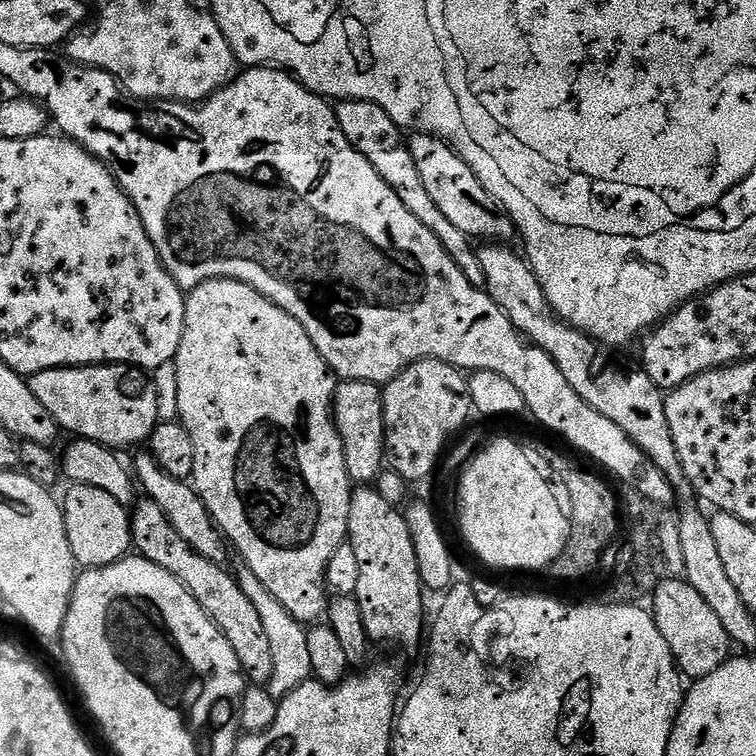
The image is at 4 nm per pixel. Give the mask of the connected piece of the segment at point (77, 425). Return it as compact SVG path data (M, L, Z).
M90 364L87 366L81 366L78 368L51 368L50 370L42 370L41 372L34 373L33 376L27 377L28 385L30 390L34 394L34 398L38 398L38 402L42 402L42 406L46 406L46 410L51 416L56 420L57 425L61 429L64 428L68 432L73 432L71 435L73 437L87 440L94 444L102 444L105 448L110 448L113 450L121 450L120 448L126 448L128 446L134 446L138 443L140 445L145 443L152 435L153 430L159 423L159 416L157 414L157 394L155 387L151 384L151 381L146 380L147 376L141 369L132 367L126 364Z

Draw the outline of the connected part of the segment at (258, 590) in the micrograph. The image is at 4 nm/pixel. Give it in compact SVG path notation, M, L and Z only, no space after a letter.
M239 567L235 571L235 577L239 582L239 586L242 587L242 592L246 598L250 599L250 602L254 605L254 610L258 612L258 619L261 621L262 632L266 637L266 642L269 643L270 659L272 659L273 665L271 666L271 674L266 685L268 693L271 697L281 700L288 694L292 693L298 686L305 683L305 681L311 679L312 667L310 666L310 654L307 653L307 631L303 626L303 623L293 618L289 614L285 607L268 590L262 585L262 582L258 581L256 575L253 574L249 568Z

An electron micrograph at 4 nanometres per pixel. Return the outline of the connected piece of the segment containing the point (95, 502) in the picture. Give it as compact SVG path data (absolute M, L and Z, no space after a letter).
M72 484L69 489L69 492L62 496L62 507L66 522L66 538L70 538L70 550L74 554L77 565L87 570L110 566L114 562L123 560L125 556L129 555L132 548L132 523L129 509L120 504L118 498L106 494L106 490L98 490L98 486Z

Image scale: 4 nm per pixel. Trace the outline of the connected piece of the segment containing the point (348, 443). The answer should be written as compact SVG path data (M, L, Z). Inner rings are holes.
M344 380L337 383L336 395L332 397L332 422L336 425L336 432L342 442L349 480L360 486L371 485L382 471L382 465L386 460L384 451L384 398L381 389L375 384L361 380Z

